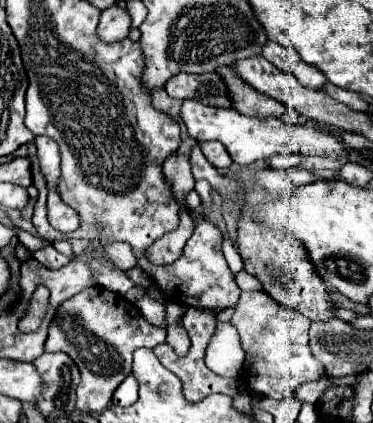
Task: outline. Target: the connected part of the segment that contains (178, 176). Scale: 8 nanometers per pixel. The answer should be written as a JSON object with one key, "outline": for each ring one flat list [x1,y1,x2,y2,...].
{"outline":[[175,152,173,156,169,156,165,160,163,172,173,182,173,194,175,194,175,198,185,206,185,194,189,190,193,190,193,186,195,186,195,178,191,174,189,156,181,156,179,152]]}

